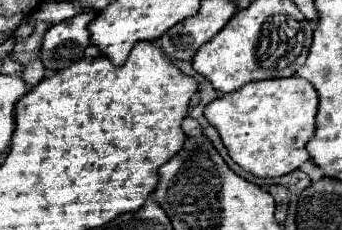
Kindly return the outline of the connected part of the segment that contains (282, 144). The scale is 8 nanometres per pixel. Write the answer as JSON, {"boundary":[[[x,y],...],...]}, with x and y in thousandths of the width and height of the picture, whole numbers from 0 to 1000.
{"boundary":[[[860,330],[860,339],[731,357],[678,409],[632,426],[620,452],[602,461],[596,504],[637,565],[673,687],[696,722],[760,774],[807,774],[860,748],[865,730],[877,730],[889,704],[906,696],[895,626],[924,565],[924,487],[930,487],[924,383],[901,348]]]}

